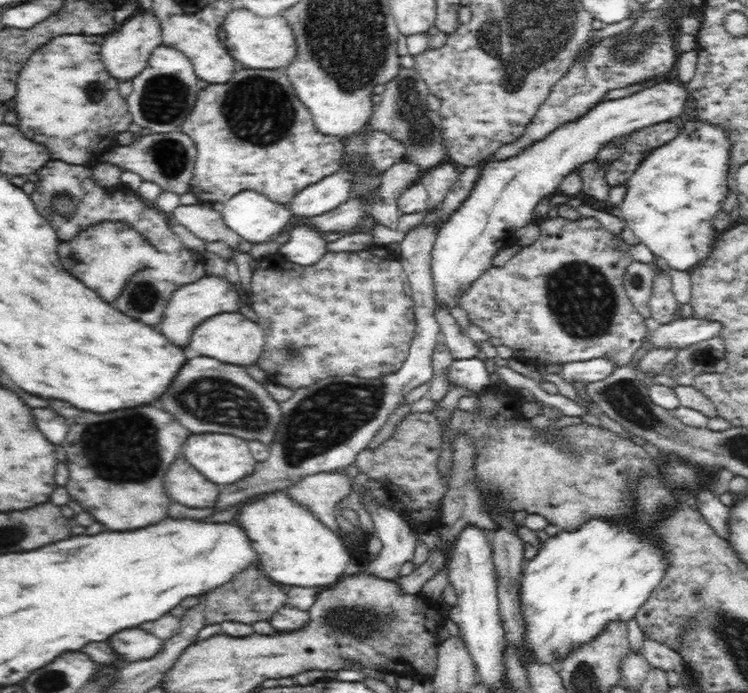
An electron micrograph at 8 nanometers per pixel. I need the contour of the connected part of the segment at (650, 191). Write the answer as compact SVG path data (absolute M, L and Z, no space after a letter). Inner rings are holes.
M694 118L688 122L684 122L684 128L680 130L680 134L673 140L668 141L666 144L652 149L647 155L646 160L642 161L642 164L638 165L638 170L630 176L627 183L626 196L624 201L620 204L621 220L627 228L630 228L632 232L638 238L640 243L645 244L655 256L660 256L668 262L668 266L672 266L674 270L692 270L690 266L696 266L698 262L706 260L712 252L712 246L716 243L718 238L718 231L714 228L712 220L714 216L723 210L723 204L726 202L728 195L728 170L730 170L730 160L732 159L732 138L729 137L729 130L725 129L725 126L709 124L709 122L702 122L702 120Z

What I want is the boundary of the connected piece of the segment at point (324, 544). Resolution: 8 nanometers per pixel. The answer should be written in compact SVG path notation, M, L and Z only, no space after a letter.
M282 491L258 498L252 504L244 504L240 508L236 520L244 528L244 532L248 534L252 548L258 554L258 562L262 564L263 575L268 579L287 587L329 588L344 578L344 572L351 563L350 552L346 549L343 540L328 529L322 521L318 522L318 517L314 518L314 516L309 507L294 502L292 497L286 496L286 493Z

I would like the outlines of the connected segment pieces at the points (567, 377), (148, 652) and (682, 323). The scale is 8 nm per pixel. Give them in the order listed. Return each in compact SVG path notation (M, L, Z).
M592 358L580 362L568 362L564 364L557 373L566 382L598 382L604 380L616 369L609 358Z
M130 628L126 632L114 634L110 638L110 644L114 646L116 654L124 658L116 660L118 664L122 664L153 657L165 646L165 640L160 640L156 635L144 632L140 628Z
M696 317L677 319L661 325L650 334L653 336L652 346L648 350L654 347L666 347L666 349L674 347L674 349L680 350L718 337L720 332L722 332L722 323L718 321Z

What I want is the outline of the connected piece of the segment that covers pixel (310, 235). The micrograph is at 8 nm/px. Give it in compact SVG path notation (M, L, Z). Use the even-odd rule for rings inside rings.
M298 224L296 228L292 226L292 230L287 231L289 240L279 246L278 252L288 261L308 267L325 256L326 240L313 225Z

